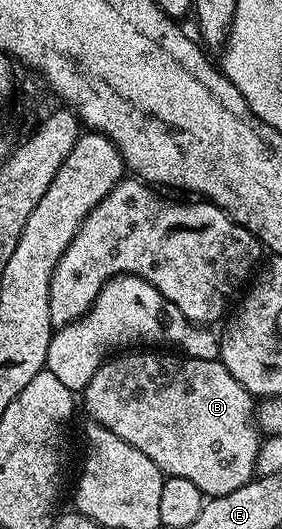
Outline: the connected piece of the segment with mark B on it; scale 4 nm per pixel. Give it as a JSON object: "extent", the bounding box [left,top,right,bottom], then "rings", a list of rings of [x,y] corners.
{"extent":[80,349,260,497],"rings":[[[138,349],[133,353],[118,353],[113,357],[107,358],[106,362],[100,365],[100,369],[96,369],[96,373],[92,373],[92,381],[88,381],[86,390],[81,392],[80,399],[81,402],[82,399],[86,402],[87,413],[100,426],[104,427],[102,429],[105,432],[120,437],[124,441],[128,441],[128,445],[136,445],[136,449],[140,449],[140,453],[152,457],[155,465],[162,470],[163,476],[174,476],[192,481],[192,484],[196,485],[197,489],[202,491],[206,497],[232,493],[232,489],[240,489],[240,485],[249,483],[256,475],[254,466],[258,460],[260,432],[256,422],[255,396],[251,395],[248,389],[244,389],[244,385],[240,385],[240,381],[236,381],[236,377],[232,377],[232,373],[228,373],[226,366],[218,359],[200,361],[199,359],[187,359],[181,353],[157,355],[158,353],[154,349]]]}

